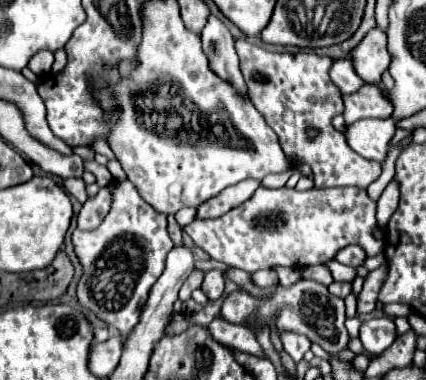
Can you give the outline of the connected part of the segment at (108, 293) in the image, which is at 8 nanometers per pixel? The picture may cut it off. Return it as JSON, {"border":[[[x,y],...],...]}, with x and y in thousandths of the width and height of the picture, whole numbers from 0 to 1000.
{"border":[[[268,471],[254,497],[263,508],[263,539],[244,582],[225,603],[178,603],[169,618],[178,671],[188,655],[183,682],[197,703],[183,745],[183,792],[207,824],[235,834],[286,882],[300,882],[324,850],[347,766],[380,724],[390,671],[408,645],[394,624],[390,566],[357,550],[300,471]]]}

